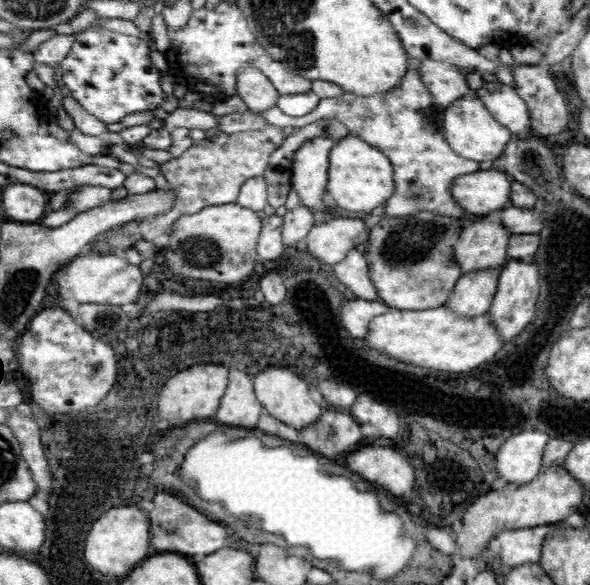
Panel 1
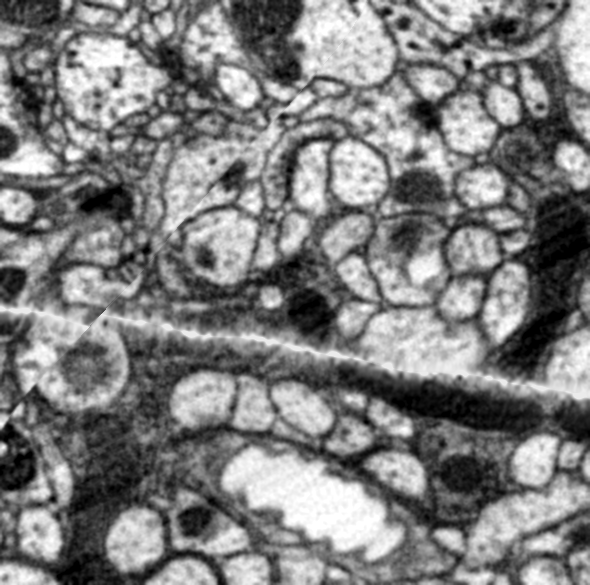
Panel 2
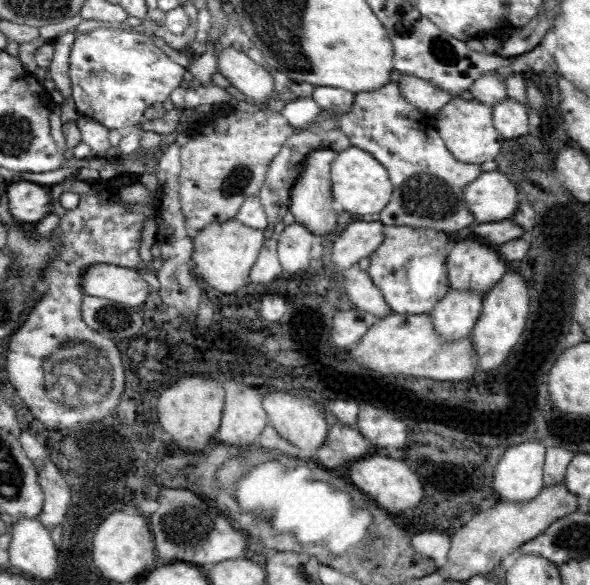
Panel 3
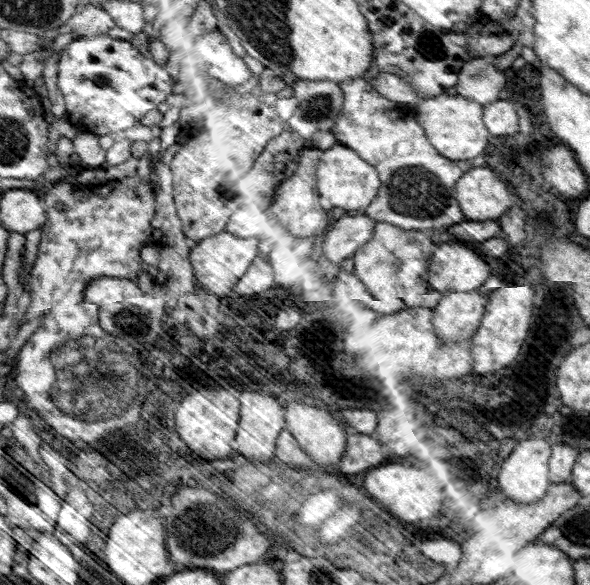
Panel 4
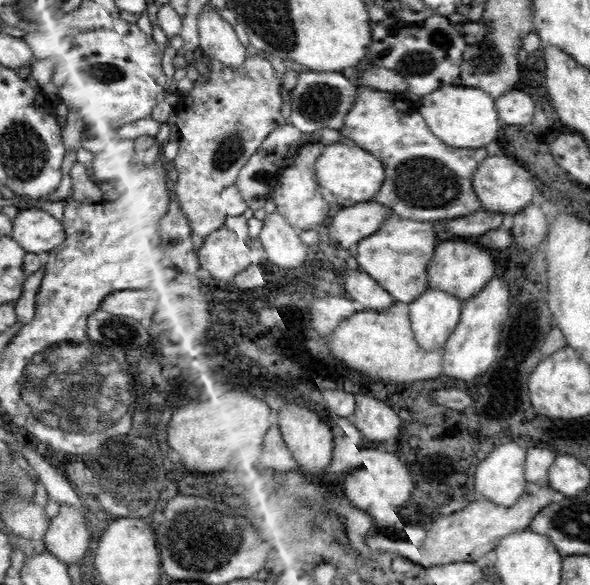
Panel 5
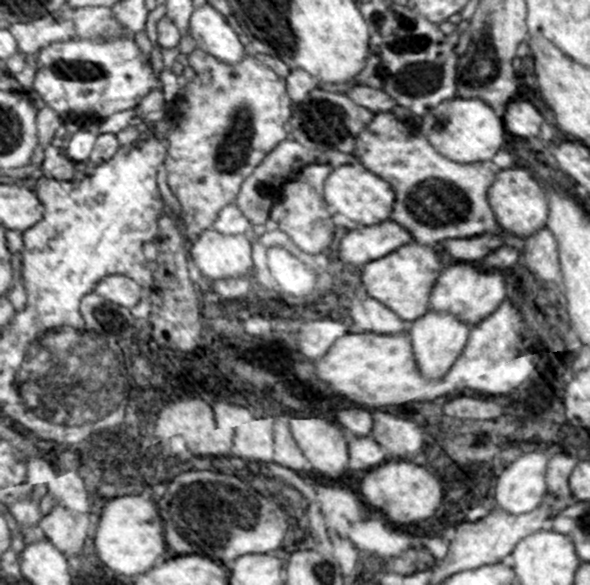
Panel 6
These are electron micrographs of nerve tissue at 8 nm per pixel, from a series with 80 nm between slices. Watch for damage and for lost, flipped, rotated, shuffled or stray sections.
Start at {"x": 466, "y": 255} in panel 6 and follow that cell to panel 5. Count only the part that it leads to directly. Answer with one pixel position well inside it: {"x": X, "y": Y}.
{"x": 475, "y": 224}

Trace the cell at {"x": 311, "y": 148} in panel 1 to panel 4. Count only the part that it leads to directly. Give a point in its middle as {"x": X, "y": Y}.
{"x": 296, "y": 202}

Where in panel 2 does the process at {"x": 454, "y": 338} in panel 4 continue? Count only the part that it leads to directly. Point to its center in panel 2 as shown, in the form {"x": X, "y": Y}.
{"x": 461, "y": 299}

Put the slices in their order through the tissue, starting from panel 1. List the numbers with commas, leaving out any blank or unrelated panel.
1, 2, 3, 4, 5, 6

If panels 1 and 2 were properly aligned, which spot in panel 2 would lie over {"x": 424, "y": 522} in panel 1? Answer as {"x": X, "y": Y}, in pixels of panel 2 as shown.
{"x": 437, "y": 518}

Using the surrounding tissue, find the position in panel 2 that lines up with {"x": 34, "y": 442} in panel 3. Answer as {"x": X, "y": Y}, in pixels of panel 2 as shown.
{"x": 46, "y": 436}

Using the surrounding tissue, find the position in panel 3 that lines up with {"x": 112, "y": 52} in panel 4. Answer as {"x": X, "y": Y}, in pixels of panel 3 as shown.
{"x": 120, "y": 45}

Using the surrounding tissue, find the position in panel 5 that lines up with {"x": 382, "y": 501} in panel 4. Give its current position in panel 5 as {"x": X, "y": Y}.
{"x": 360, "y": 500}

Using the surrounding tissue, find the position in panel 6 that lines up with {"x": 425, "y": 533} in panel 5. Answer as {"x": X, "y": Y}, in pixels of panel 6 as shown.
{"x": 452, "y": 539}

